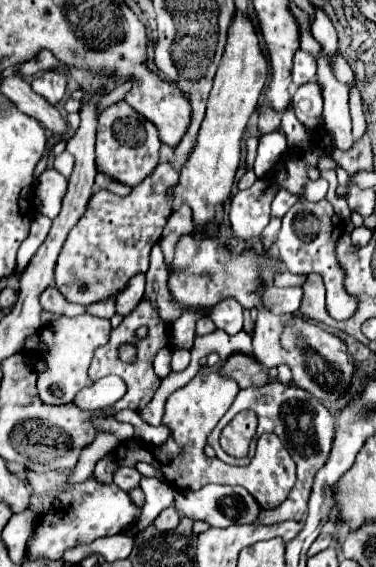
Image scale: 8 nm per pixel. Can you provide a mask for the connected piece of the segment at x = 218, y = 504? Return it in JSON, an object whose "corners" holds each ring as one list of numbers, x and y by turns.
{"corners":[[207,484,197,492,177,490,175,506,183,516,187,516,191,520,205,520,211,526,219,526,219,528,227,528,233,524,255,524,259,518,259,512,261,512,259,502,245,488,221,486,221,484]]}

